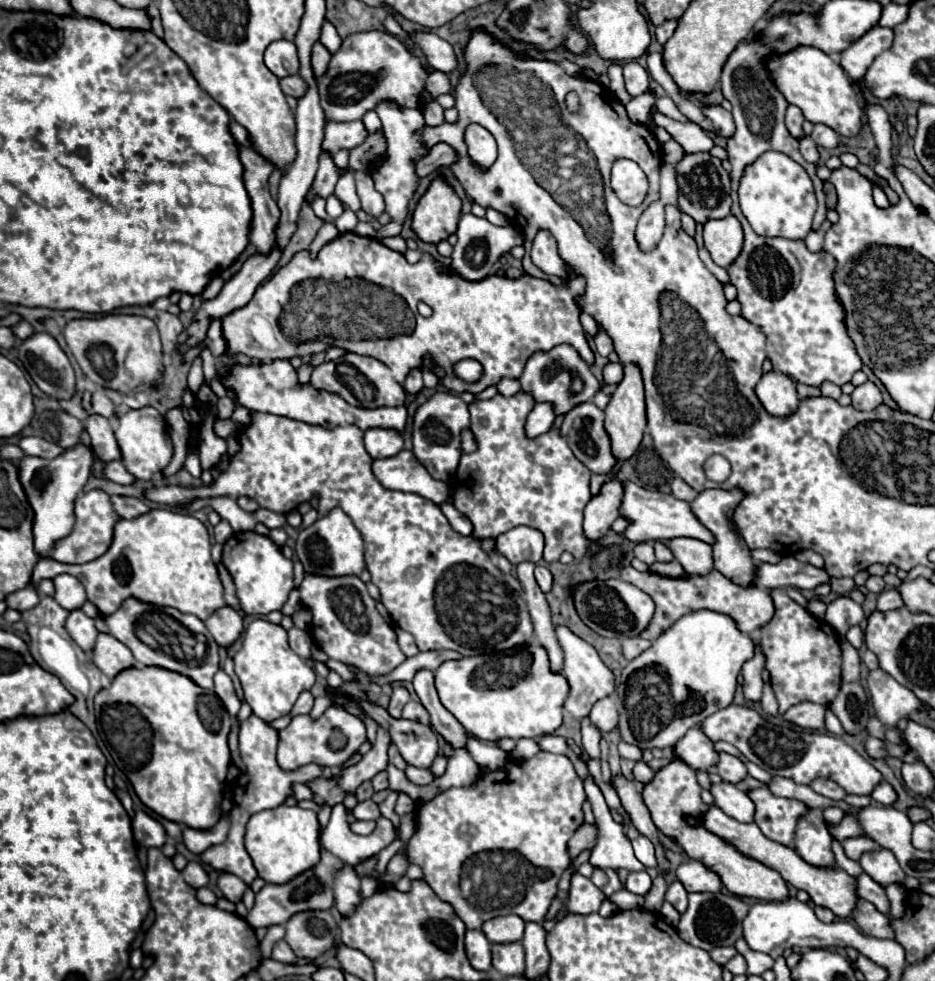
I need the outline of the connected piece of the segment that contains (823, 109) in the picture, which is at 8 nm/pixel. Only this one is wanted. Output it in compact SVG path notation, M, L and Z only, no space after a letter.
M799 47L783 57L771 57L767 63L775 85L791 105L797 105L811 123L825 123L843 137L855 137L861 131L861 105L853 91L851 79L827 53L815 47Z

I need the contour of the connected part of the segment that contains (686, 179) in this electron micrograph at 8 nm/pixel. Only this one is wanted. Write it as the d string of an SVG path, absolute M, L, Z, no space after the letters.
M705 153L685 155L677 163L677 181L679 181L679 209L687 215L691 215L697 223L707 223L709 219L723 219L731 211L731 187L729 187L729 175L721 165L721 159L711 157Z

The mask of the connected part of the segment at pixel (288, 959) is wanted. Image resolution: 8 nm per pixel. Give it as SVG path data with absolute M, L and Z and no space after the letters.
M279 941L279 943L273 947L273 959L281 961L281 963L295 963L295 961L297 961L297 955L295 955L293 949L287 945L287 941Z

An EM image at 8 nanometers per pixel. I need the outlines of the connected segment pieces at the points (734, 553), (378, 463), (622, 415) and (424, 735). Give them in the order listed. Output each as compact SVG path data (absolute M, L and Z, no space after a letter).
M707 489L697 495L697 499L691 503L691 509L697 515L697 519L707 529L711 529L711 533L715 533L715 537L717 537L717 543L713 545L715 569L719 573L723 573L727 579L731 579L735 585L751 587L753 579L757 575L757 563L751 557L751 549L747 547L747 543L743 541L743 537L737 533L737 529L733 525L733 513L743 497L745 497L745 493L739 489Z
M399 451L393 457L375 459L373 473L379 483L387 489L395 491L411 491L433 503L443 503L449 499L449 485L433 479L425 465L417 461L413 451Z
M627 363L623 365L623 381L617 385L615 393L611 395L611 401L609 405L605 407L605 429L611 437L611 445L613 445L613 453L615 457L619 459L619 463L615 465L615 469L611 473L617 473L621 463L625 459L629 459L639 443L641 443L641 437L643 437L643 429L647 425L647 417L645 417L645 395L643 395L643 379L641 379L641 371L635 363Z
M351 697L351 701L391 733L391 741L397 745L407 765L431 767L433 759L437 757L439 745L437 735L429 725L419 725L417 721L407 719L393 719L383 707L365 699Z

